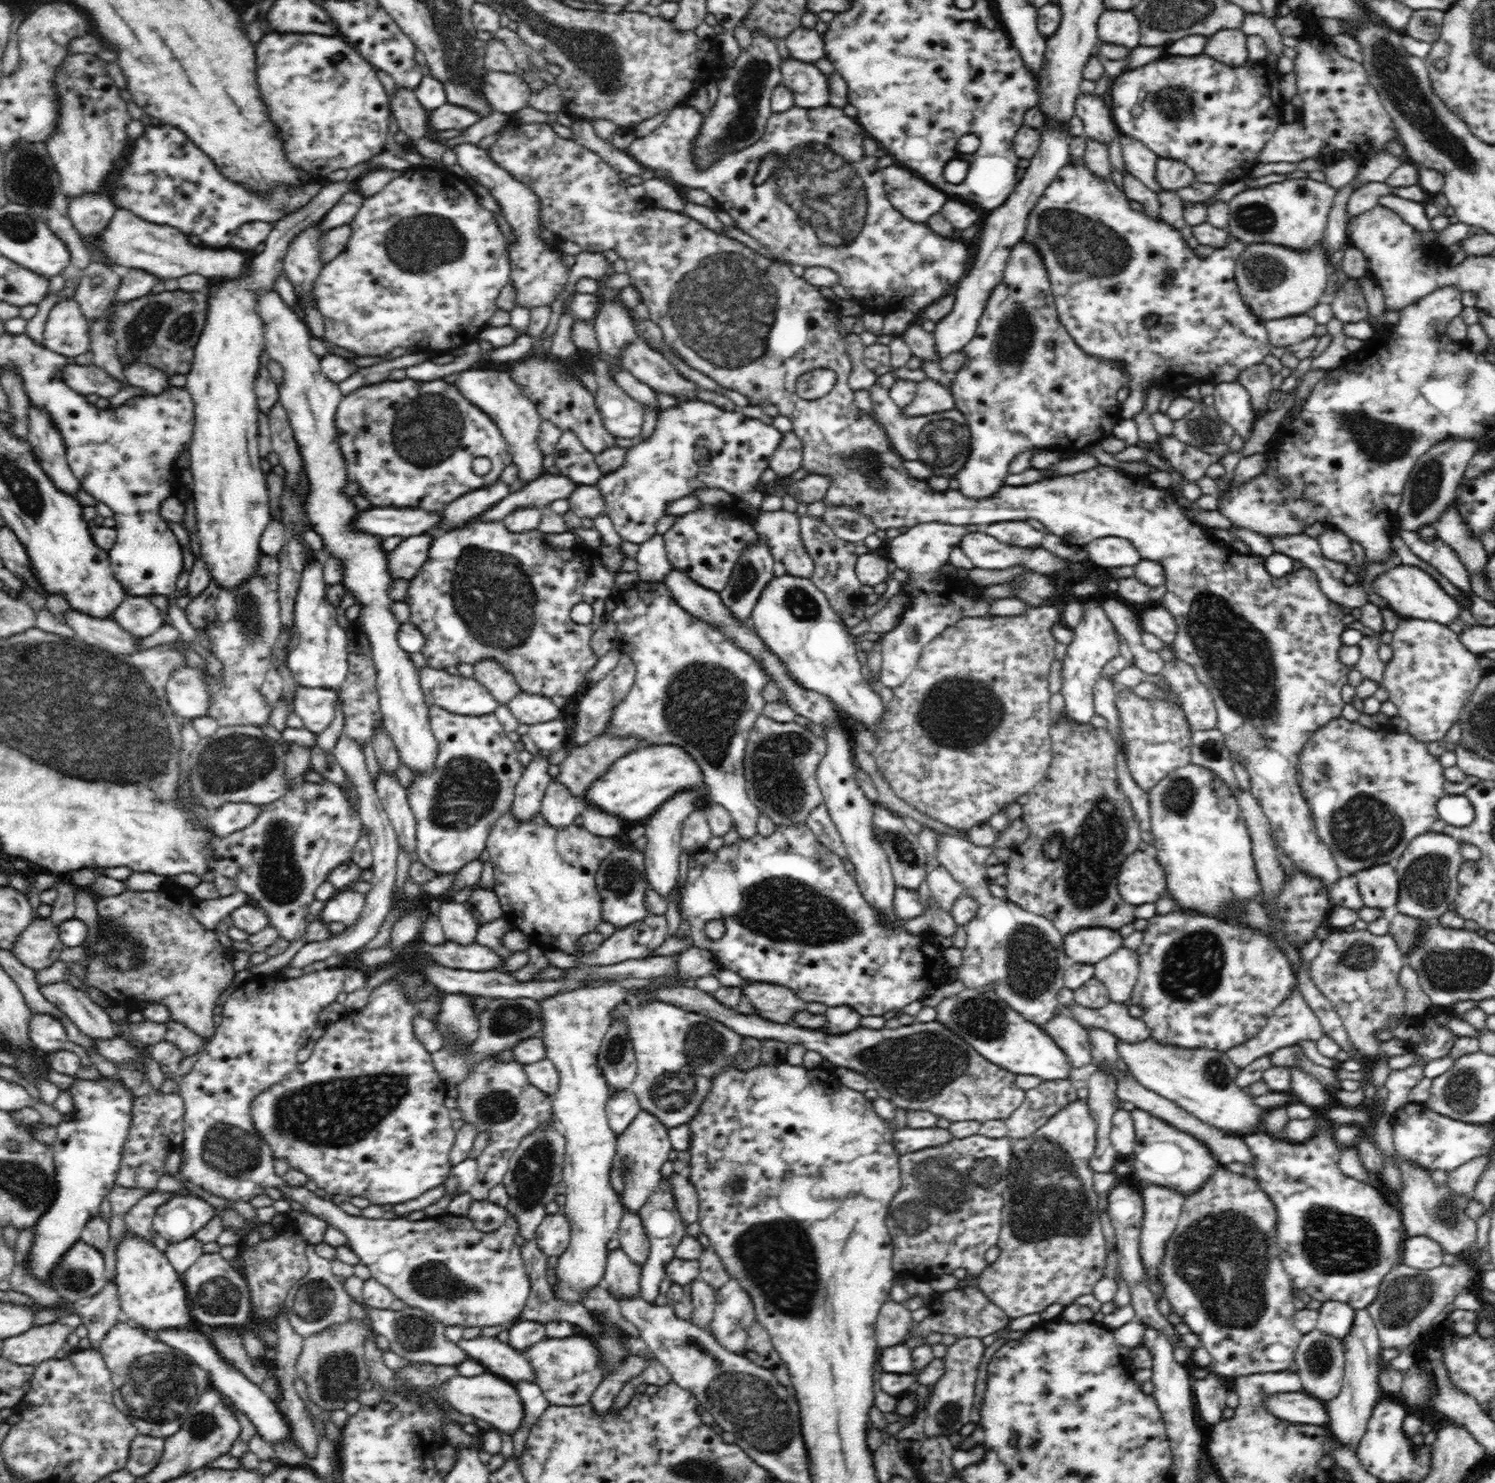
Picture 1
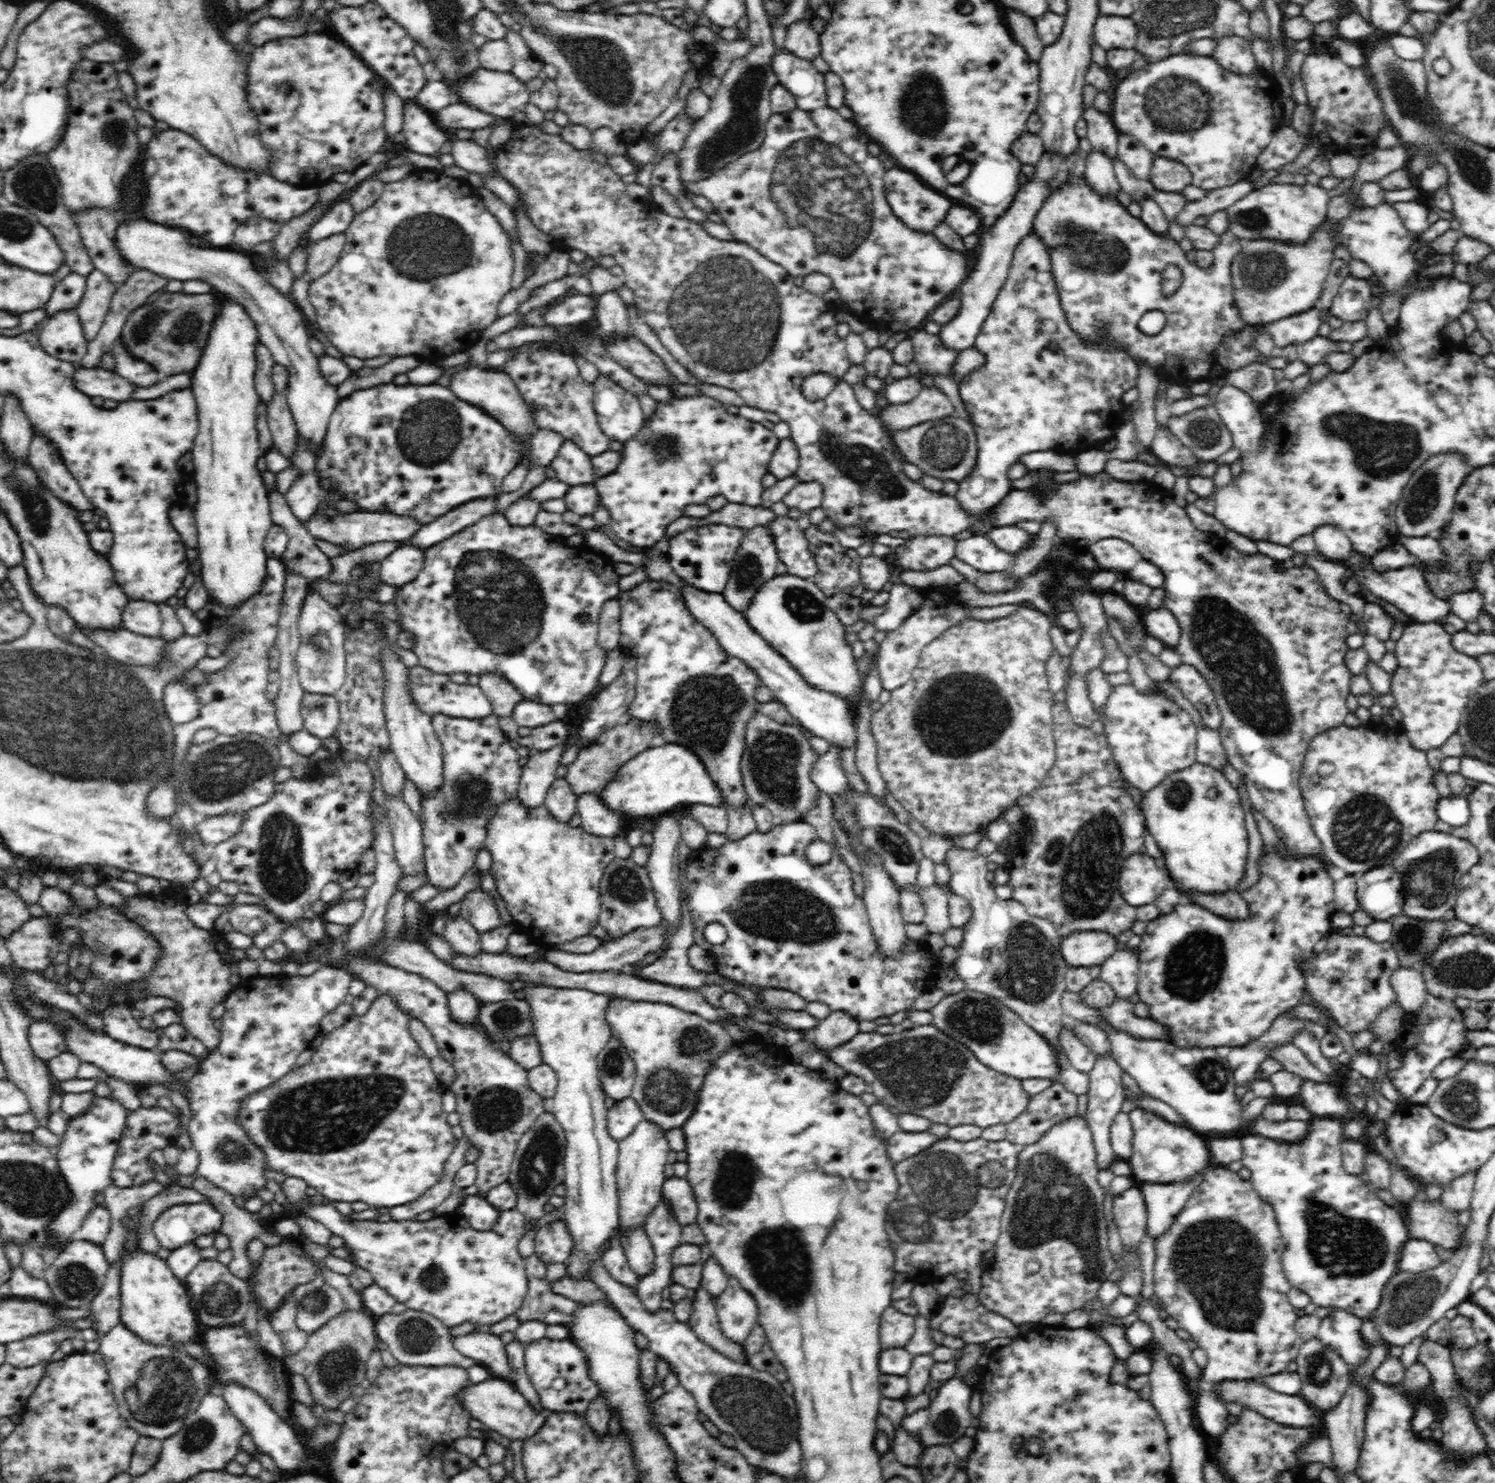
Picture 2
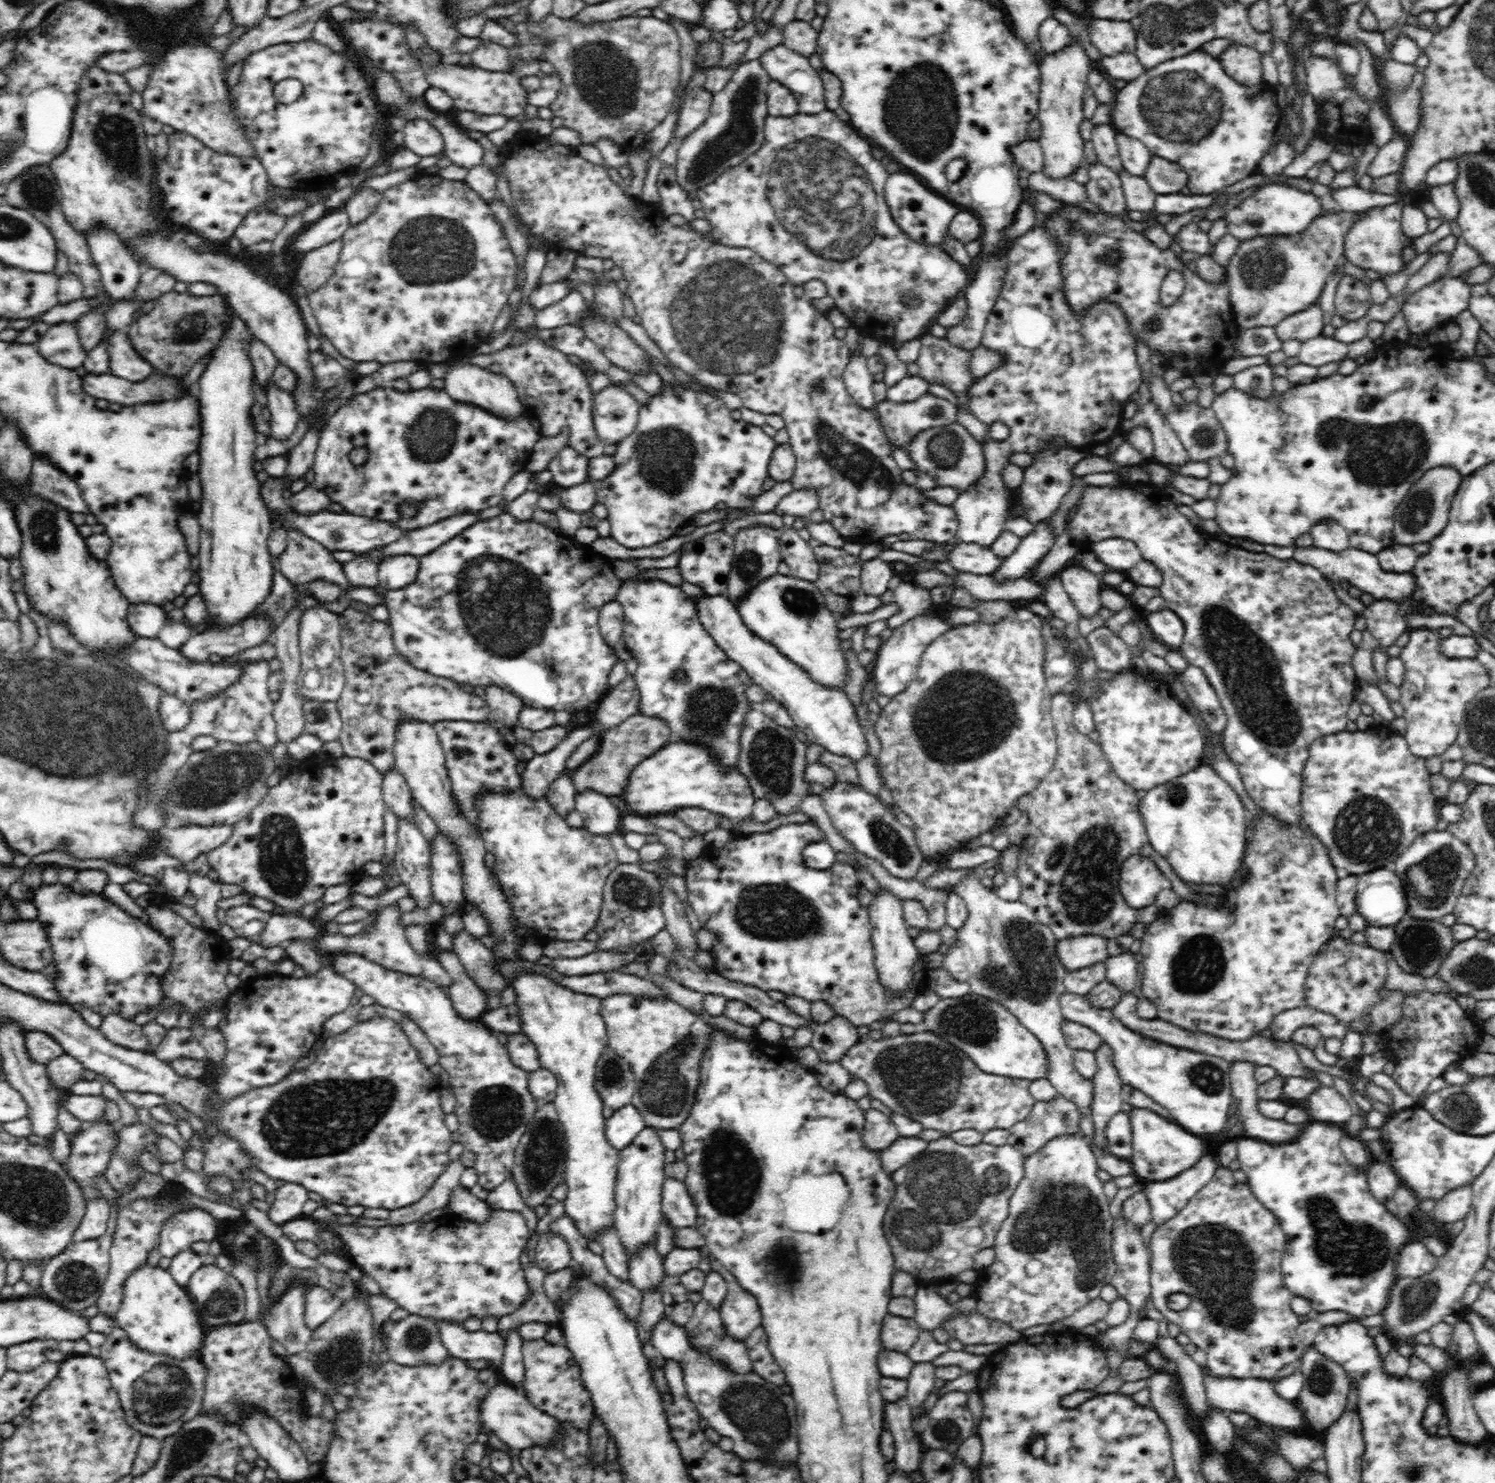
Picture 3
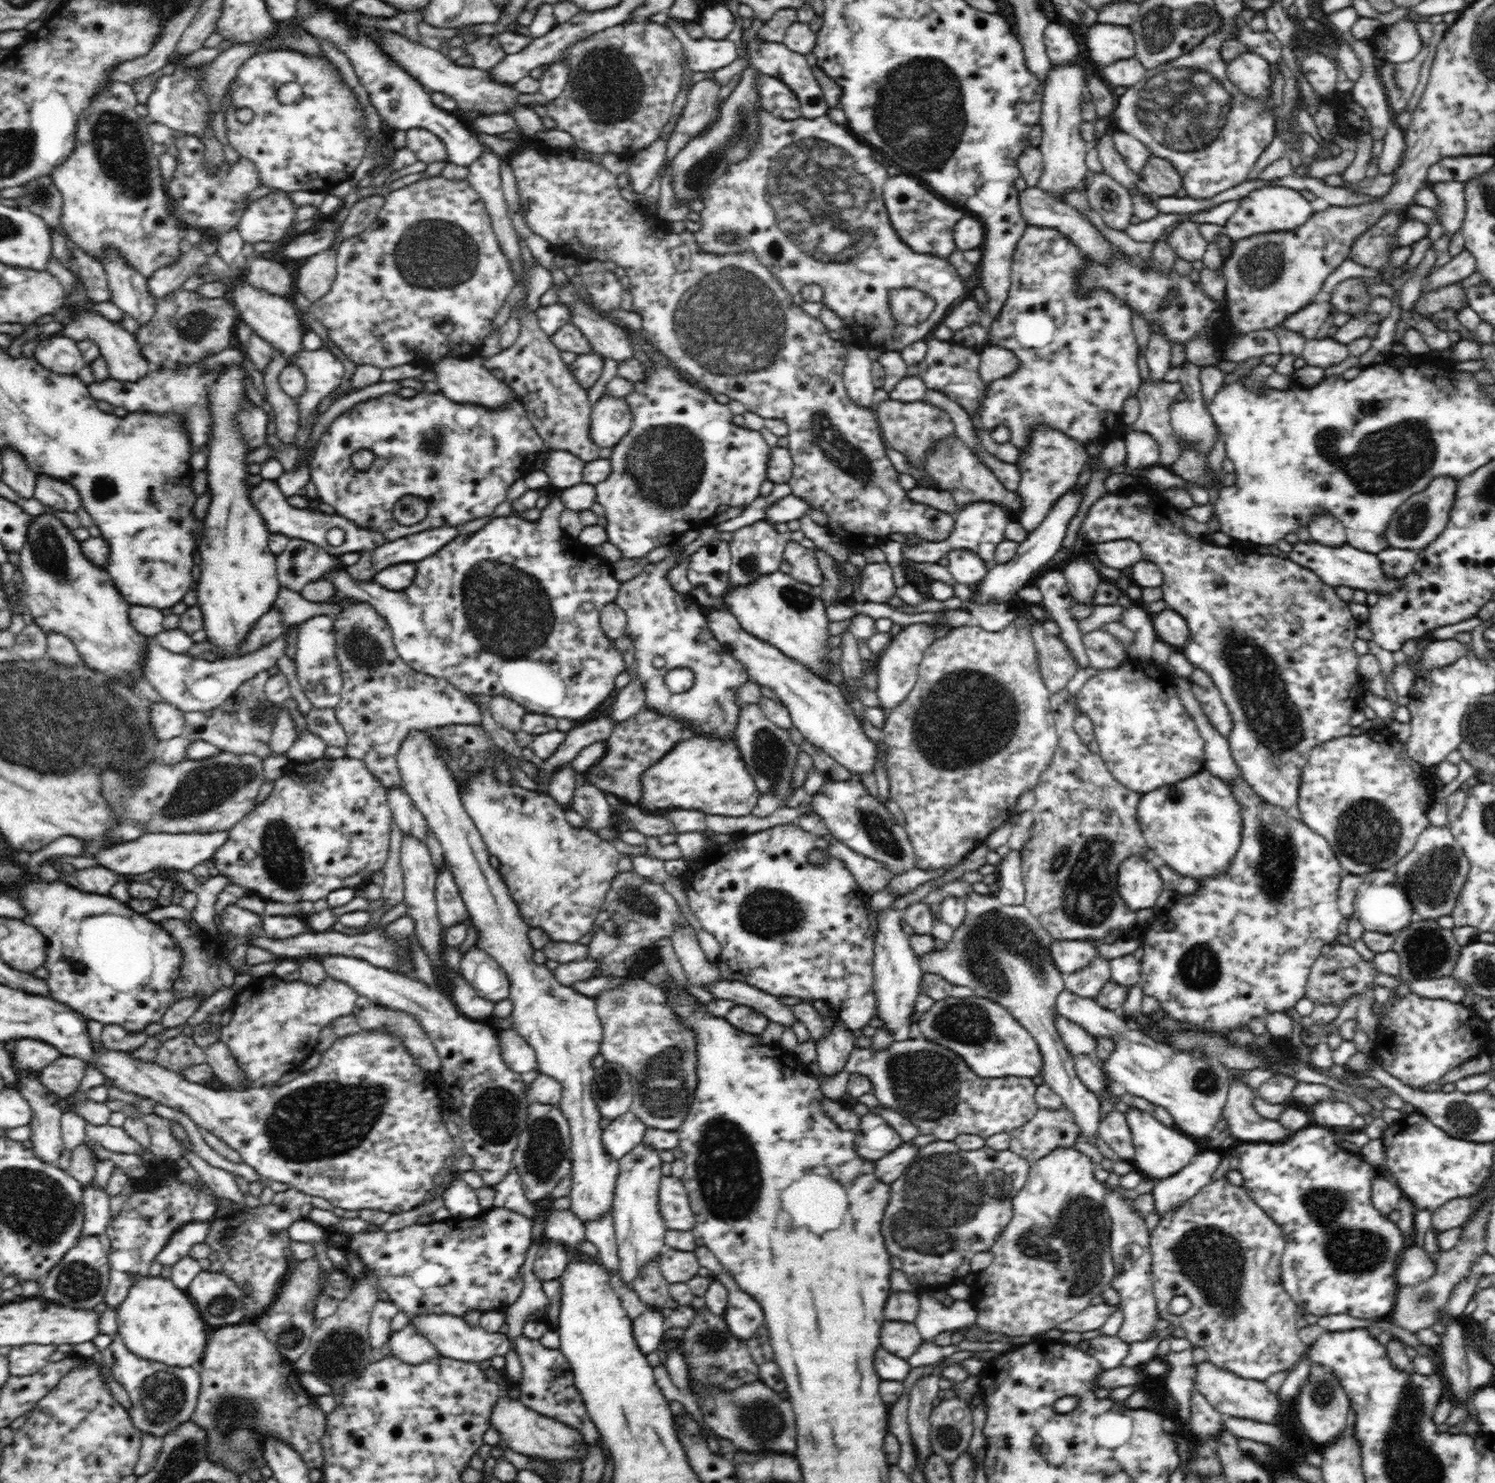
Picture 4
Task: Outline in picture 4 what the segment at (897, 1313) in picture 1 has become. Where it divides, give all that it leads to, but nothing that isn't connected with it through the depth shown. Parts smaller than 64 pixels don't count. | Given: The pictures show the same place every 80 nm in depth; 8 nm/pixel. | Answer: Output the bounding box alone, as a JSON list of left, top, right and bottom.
[880,1321,923,1361]

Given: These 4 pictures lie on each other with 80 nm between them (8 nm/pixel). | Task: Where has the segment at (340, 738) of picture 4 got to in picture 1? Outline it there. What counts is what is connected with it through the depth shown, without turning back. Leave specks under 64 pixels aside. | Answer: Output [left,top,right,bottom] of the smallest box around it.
[293,684,337,736]

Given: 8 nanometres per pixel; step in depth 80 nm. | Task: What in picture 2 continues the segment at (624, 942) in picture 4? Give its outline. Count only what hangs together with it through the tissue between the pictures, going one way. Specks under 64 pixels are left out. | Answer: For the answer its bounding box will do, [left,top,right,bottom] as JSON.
[597,856,663,942]

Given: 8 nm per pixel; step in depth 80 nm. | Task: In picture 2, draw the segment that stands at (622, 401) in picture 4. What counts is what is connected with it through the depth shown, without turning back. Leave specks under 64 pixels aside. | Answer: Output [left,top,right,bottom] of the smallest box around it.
[593,374,644,441]

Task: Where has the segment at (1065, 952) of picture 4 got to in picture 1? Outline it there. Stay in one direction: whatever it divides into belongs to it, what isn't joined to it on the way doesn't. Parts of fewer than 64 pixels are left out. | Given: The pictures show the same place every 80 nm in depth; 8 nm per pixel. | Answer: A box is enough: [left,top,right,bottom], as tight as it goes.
[1063,926,1123,964]

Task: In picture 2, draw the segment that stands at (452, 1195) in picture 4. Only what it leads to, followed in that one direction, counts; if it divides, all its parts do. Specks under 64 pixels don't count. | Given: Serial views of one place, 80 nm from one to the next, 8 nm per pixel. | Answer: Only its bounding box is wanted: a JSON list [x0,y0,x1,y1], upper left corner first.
[457,1195,500,1232]

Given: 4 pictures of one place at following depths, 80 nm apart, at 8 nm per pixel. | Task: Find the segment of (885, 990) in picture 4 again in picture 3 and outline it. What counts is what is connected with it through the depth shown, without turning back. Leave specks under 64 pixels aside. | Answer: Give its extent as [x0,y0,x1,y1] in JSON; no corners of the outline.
[868,892,918,994]

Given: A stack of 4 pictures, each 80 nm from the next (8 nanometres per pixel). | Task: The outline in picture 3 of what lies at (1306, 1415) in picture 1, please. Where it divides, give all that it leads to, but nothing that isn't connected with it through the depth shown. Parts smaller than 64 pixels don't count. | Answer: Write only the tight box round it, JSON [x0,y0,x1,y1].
[1202,1367,1306,1428]

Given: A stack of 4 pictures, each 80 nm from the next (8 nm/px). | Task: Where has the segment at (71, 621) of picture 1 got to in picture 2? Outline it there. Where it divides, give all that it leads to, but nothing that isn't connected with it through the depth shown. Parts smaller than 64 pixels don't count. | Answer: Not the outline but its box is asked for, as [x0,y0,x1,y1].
[80,627,166,666]

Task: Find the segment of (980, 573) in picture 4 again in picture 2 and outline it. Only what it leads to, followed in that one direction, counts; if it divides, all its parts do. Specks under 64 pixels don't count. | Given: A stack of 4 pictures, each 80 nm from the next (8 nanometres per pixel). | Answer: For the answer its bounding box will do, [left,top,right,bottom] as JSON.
[955,534,1014,575]

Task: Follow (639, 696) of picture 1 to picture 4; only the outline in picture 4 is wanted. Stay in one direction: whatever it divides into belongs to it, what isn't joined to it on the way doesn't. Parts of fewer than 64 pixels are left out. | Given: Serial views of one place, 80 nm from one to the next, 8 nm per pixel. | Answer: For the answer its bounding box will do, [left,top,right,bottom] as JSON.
[614,530,750,741]

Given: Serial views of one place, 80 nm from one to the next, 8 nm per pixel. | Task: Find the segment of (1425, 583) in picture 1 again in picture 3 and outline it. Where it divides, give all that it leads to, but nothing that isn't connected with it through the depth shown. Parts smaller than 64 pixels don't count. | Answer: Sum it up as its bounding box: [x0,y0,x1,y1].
[1293,547,1436,615]

